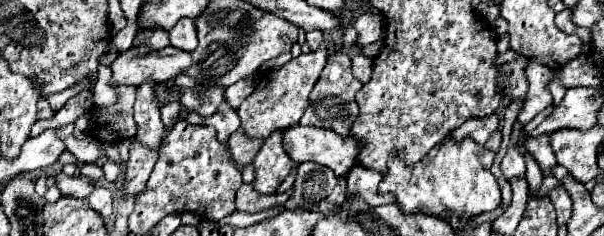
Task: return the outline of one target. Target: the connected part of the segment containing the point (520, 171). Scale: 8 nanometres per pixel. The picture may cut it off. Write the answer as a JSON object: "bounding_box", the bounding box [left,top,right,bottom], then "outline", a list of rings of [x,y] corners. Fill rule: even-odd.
{"bounding_box":[501,120,525,180],"outline":[[[515,120],[513,134],[511,134],[511,144],[507,148],[507,154],[501,160],[501,170],[503,170],[507,180],[511,180],[513,176],[525,176],[525,156],[519,152],[519,146],[517,146],[517,138],[519,138],[521,128],[523,128],[523,124],[519,124]]]}

